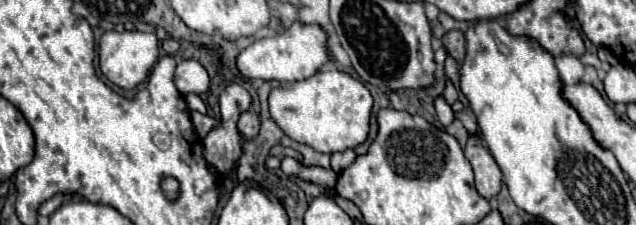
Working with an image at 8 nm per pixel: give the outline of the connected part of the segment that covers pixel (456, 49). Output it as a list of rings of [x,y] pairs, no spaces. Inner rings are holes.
[[[452,30],[452,32],[444,34],[442,42],[444,42],[444,46],[446,46],[448,54],[450,54],[450,56],[452,56],[456,62],[462,62],[464,54],[466,54],[466,48],[464,48],[464,46],[466,46],[464,34],[462,34],[462,32],[456,32],[456,30]]]

